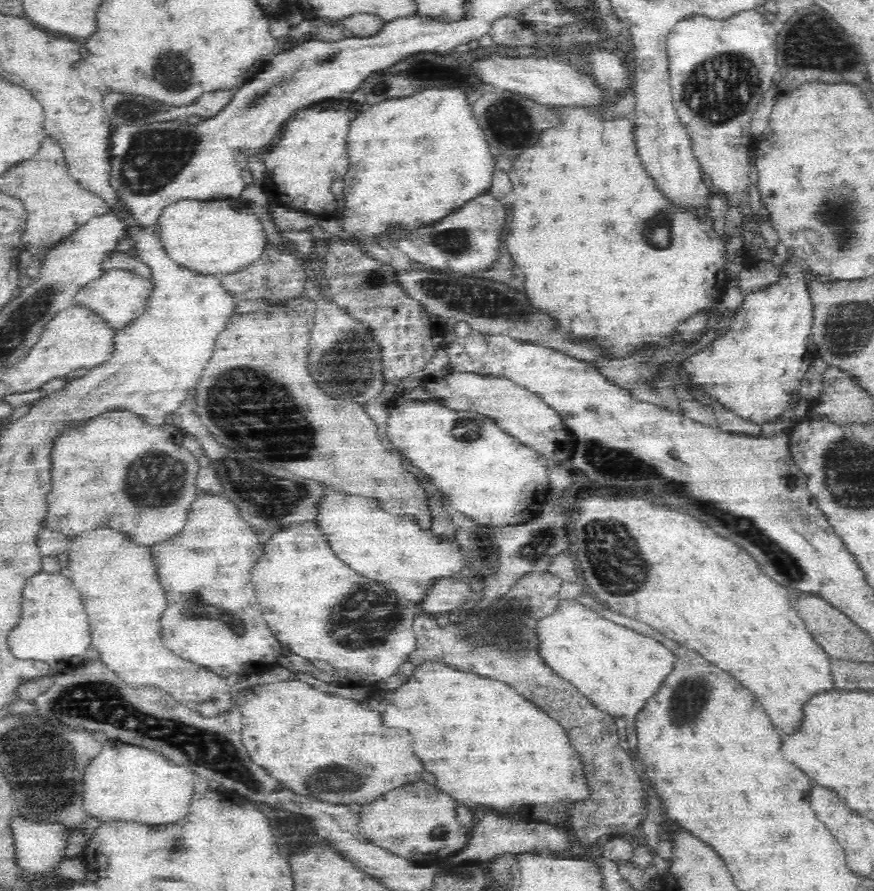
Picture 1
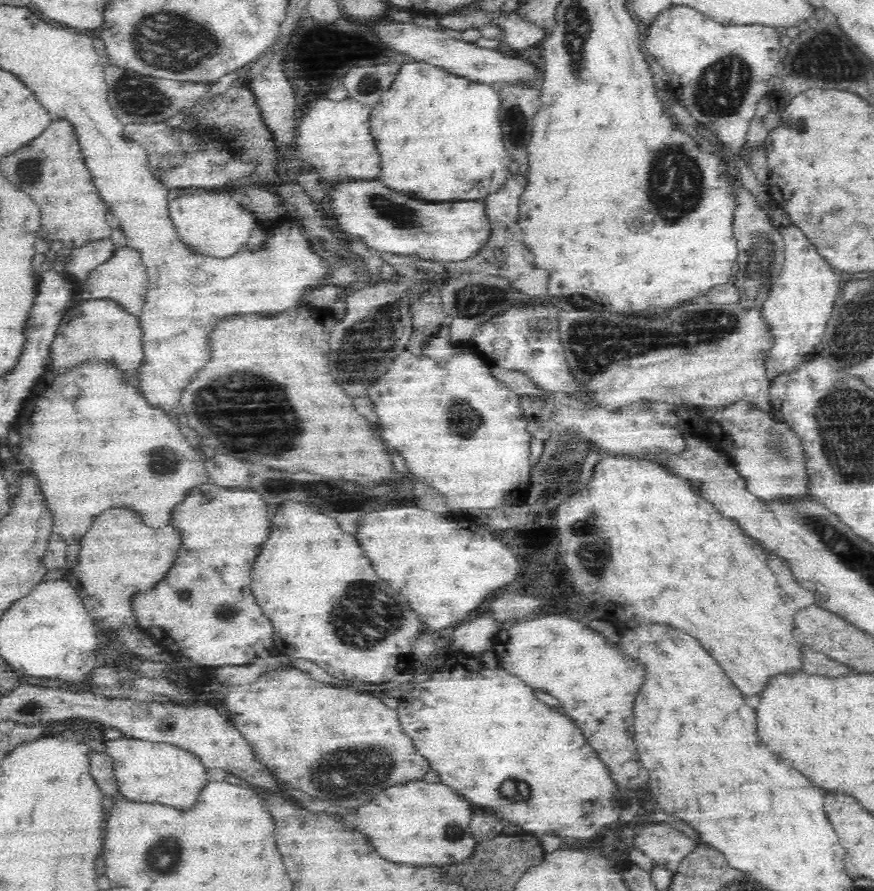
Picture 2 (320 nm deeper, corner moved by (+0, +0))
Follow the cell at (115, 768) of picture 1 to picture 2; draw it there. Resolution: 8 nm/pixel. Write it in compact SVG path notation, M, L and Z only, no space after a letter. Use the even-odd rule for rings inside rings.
M120 737L105 740L106 754L113 759L113 777L118 794L130 802L156 802L178 810L190 808L208 784L207 768L191 752L168 743L151 743Z

